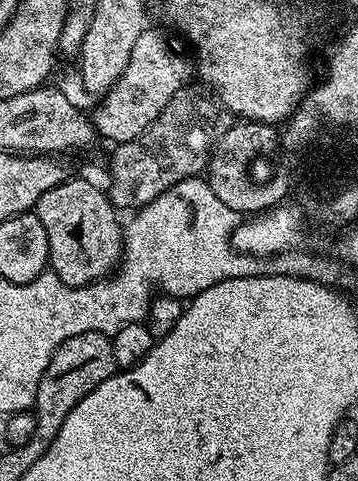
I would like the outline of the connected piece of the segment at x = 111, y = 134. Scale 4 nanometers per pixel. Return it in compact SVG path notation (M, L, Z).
M145 30L138 42L134 42L134 51L126 70L118 82L99 101L96 113L91 113L92 127L97 137L105 136L113 145L130 142L148 129L166 110L166 102L189 83L188 60L184 56L175 56L168 40L160 32Z

